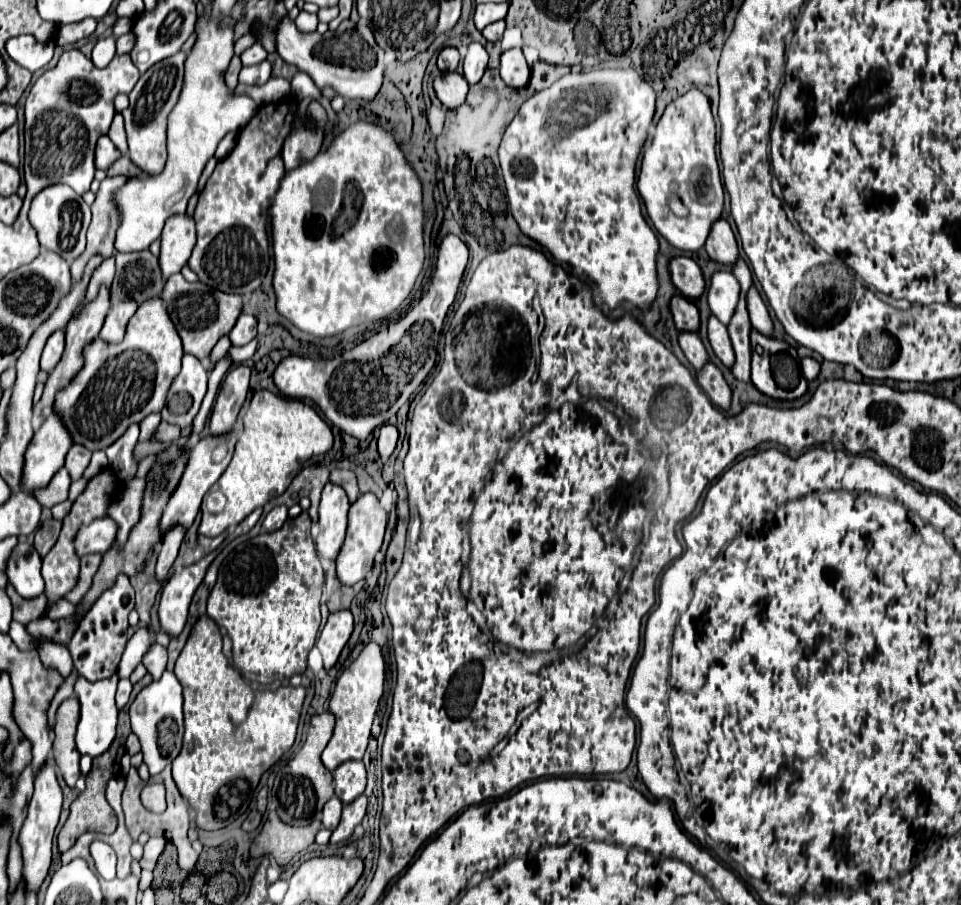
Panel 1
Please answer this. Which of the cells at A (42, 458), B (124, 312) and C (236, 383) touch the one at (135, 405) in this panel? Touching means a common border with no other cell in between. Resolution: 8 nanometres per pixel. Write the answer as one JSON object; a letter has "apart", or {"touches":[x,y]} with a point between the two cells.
{"A":{"touches":[64,425]},"B":{"touches":[124,331]},"C":"apart"}

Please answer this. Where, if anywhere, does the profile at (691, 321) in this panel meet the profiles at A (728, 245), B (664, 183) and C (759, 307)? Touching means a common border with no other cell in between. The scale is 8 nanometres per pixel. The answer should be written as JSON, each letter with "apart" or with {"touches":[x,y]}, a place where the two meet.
{"A":"apart","B":"apart","C":"apart"}

